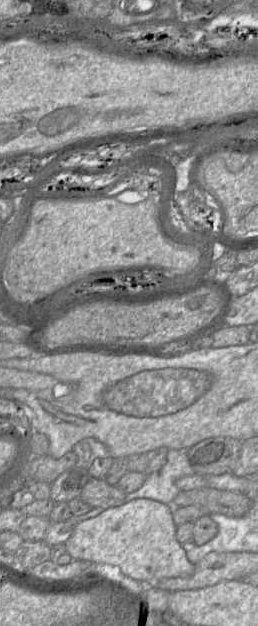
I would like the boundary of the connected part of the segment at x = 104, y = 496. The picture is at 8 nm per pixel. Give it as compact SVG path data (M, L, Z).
M91 478L80 495L80 498L92 508L103 509L116 507L126 501L127 494L117 485L109 484L104 478Z

